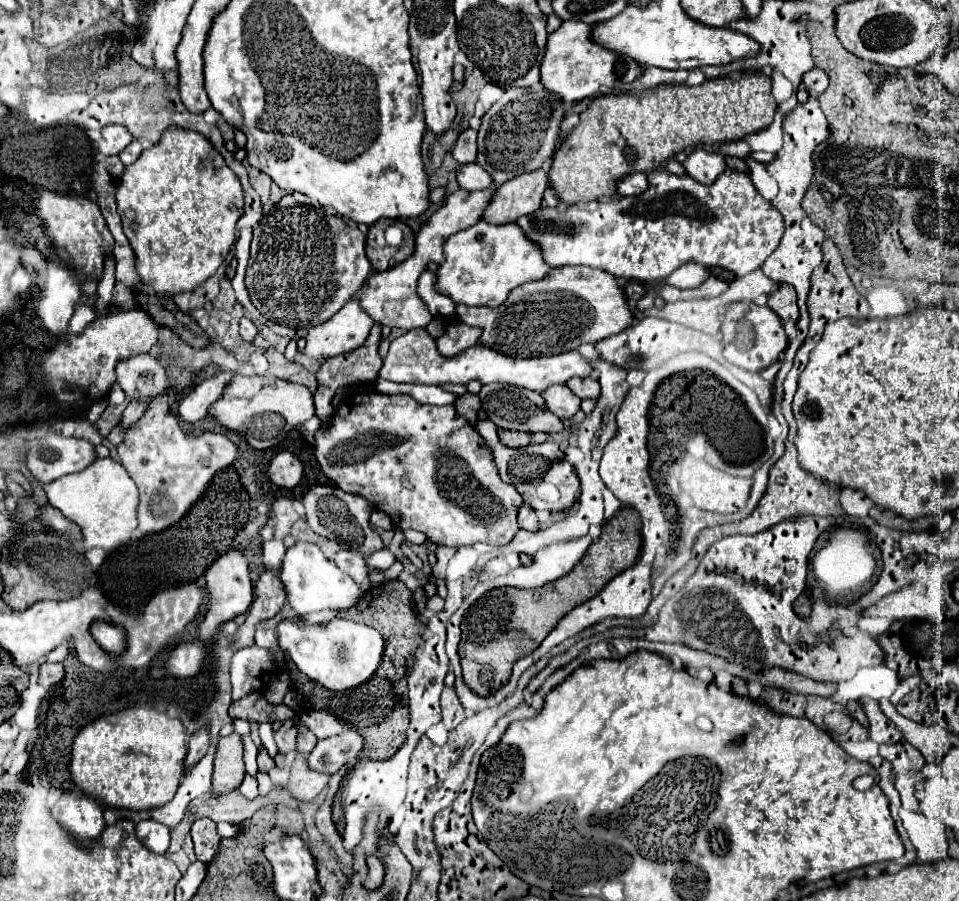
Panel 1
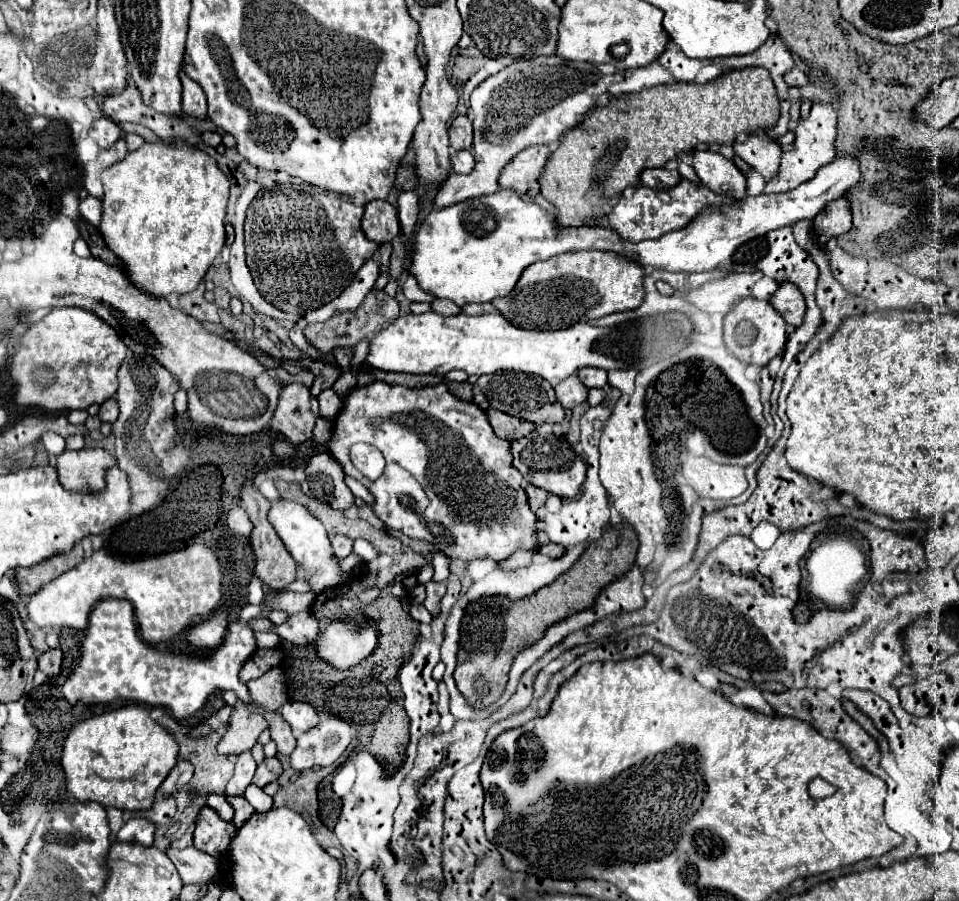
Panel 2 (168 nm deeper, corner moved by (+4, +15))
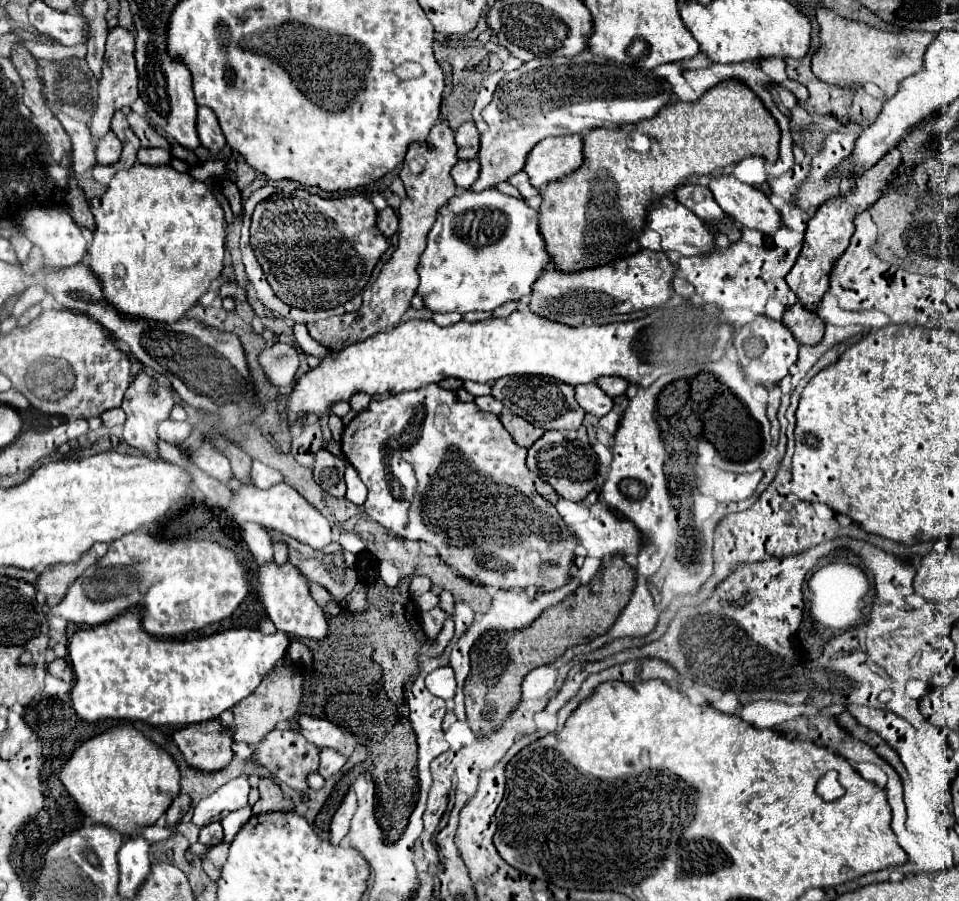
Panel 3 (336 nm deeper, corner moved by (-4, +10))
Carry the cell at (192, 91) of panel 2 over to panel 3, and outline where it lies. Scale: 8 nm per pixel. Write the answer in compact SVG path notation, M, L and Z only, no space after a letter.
M199 108L197 114L197 132L199 132L199 140L203 146L207 146L209 150L221 150L225 146L225 136L219 128L217 116L207 108Z

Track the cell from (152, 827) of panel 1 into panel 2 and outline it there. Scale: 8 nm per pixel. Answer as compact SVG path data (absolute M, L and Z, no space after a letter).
M129 819L115 835L115 839L119 843L123 841L131 841L131 843L137 843L137 845L145 845L149 847L153 843L153 833L155 833L155 825L151 821L145 821L145 819Z

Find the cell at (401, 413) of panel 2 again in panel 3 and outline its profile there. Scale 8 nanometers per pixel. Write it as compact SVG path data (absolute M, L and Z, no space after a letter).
M429 384L429 386L423 386L421 390L411 390L411 392L405 392L405 394L389 394L389 396L385 396L379 402L371 400L367 410L359 412L351 421L343 430L341 452L353 464L353 468L359 474L359 478L367 487L368 495L363 507L365 512L369 514L369 518L373 518L375 522L385 526L389 532L393 532L397 536L405 536L409 540L423 540L423 542L429 542L429 544L433 544L433 538L435 543L440 543L441 541L441 550L439 550L441 558L449 566L459 570L463 576L475 578L481 584L491 584L491 586L499 586L499 588L525 588L525 586L533 584L539 590L555 590L555 588L561 588L567 582L567 578L569 578L567 570L569 570L569 566L573 566L573 556L575 556L573 550L577 546L577 540L567 530L567 526L563 524L563 520L557 514L555 506L549 504L545 498L541 498L537 494L537 490L533 486L535 478L533 478L531 470L525 466L527 448L521 448L521 446L515 444L515 440L501 426L501 422L499 422L499 418L495 414L483 412L475 402L471 402L471 404L461 402L455 396L455 392L451 392L451 390L443 390L437 384Z

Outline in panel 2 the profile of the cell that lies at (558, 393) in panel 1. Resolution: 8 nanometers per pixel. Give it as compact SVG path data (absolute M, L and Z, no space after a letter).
M577 375L567 377L565 381L555 385L555 393L557 393L557 401L565 407L565 409L573 409L581 403L587 401L587 387L579 381Z

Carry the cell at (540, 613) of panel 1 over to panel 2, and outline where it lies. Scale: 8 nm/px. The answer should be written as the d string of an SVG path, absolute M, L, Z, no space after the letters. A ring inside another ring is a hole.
M609 527L599 541L591 543L583 555L579 557L577 565L561 577L561 581L555 581L553 585L547 585L545 589L539 589L533 593L533 597L527 597L525 601L509 601L503 597L483 597L481 601L469 603L465 609L465 617L461 621L461 645L457 655L457 669L455 669L455 683L465 701L473 709L487 709L491 707L507 685L507 673L513 665L515 655L537 643L547 627L567 619L573 613L585 611L593 607L597 595L623 577L635 563L635 551L637 549L637 537L627 527ZM633 535L633 537L631 537ZM619 537L631 537L631 539L619 539ZM625 545L625 549L623 549Z

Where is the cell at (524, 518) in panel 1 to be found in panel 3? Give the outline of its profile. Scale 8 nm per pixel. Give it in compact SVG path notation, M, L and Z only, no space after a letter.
M535 480L535 490L541 494L541 496L545 496L551 504L557 504L557 500L559 500L559 496L557 496L557 492L547 484L547 482L543 482L543 480Z

